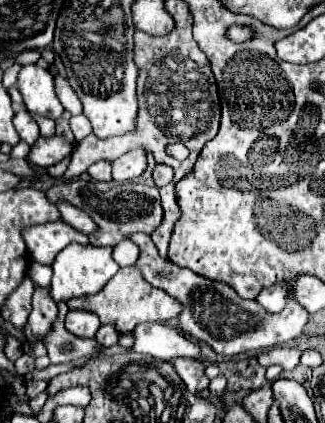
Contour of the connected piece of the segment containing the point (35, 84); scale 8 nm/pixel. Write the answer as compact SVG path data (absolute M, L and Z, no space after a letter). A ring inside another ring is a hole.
M23 64L17 76L17 88L31 114L41 114L53 120L63 114L63 106L55 94L53 76L47 68L41 68L39 64Z

